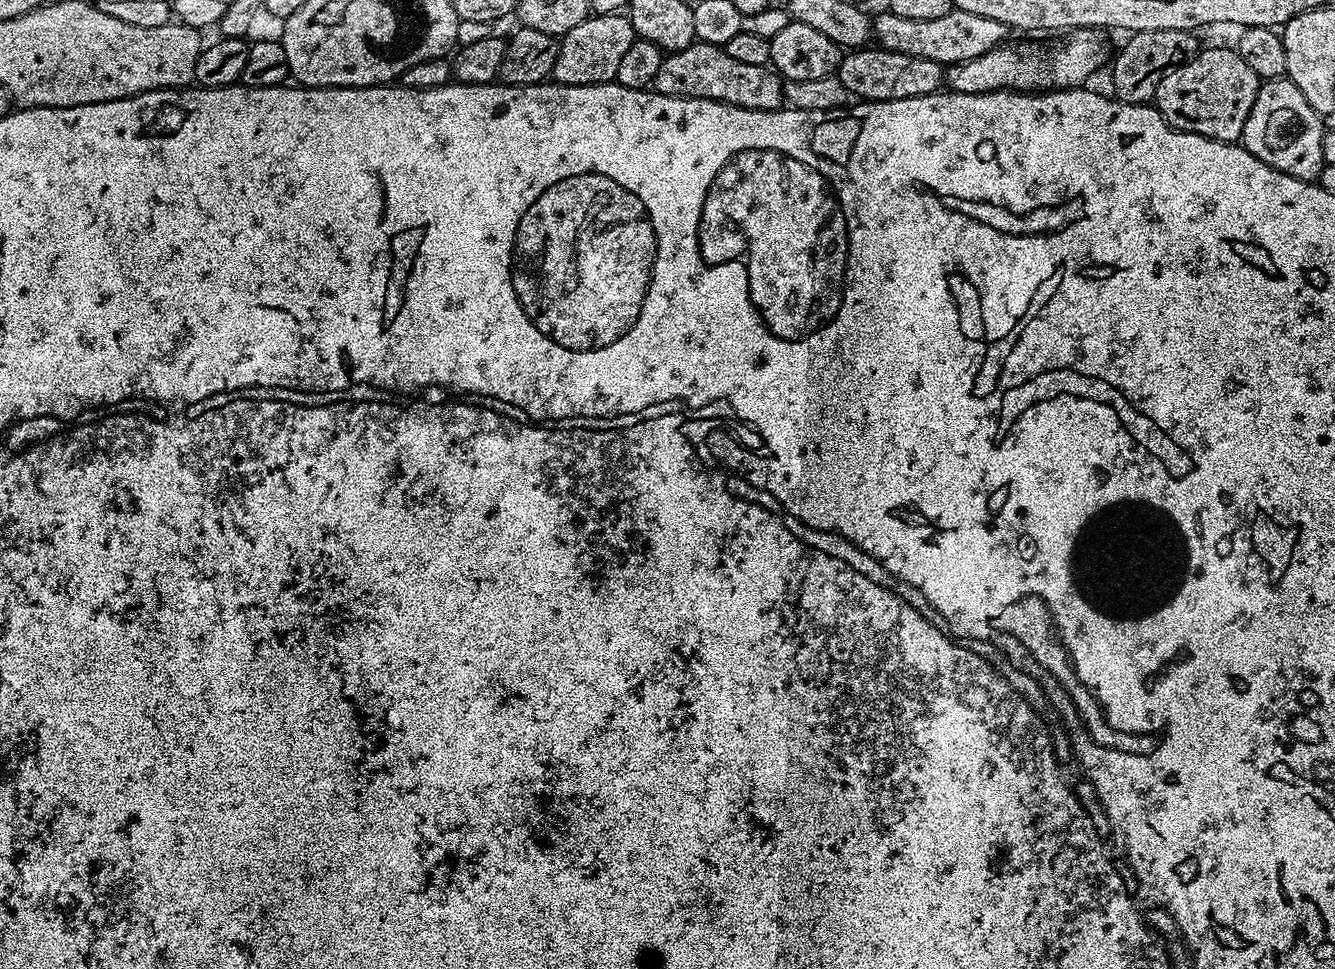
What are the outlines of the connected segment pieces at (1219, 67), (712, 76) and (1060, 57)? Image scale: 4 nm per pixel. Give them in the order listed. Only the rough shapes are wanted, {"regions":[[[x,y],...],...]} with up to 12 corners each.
{"regions":[[[1205,47],[1162,78],[1172,128],[1243,137],[1261,83],[1235,47]],[[700,40],[667,53],[663,96],[750,110],[782,104],[782,77]],[[1105,33],[1005,42],[947,69],[953,92],[1079,88],[1107,65]]]}

